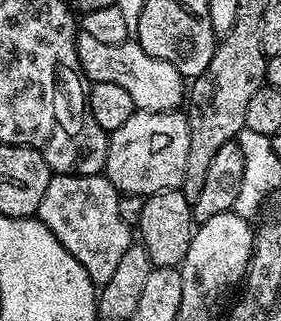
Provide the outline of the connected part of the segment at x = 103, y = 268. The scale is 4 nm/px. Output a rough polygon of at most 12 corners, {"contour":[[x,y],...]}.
{"contour":[[54,174],[39,220],[98,286],[133,229],[103,174]]}

